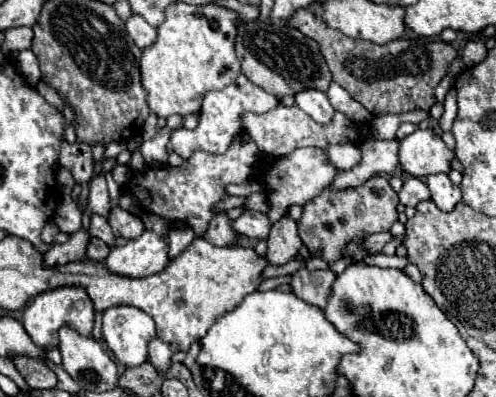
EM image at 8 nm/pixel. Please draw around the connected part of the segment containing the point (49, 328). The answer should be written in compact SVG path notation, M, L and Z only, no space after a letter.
M59 286L59 288L53 288L53 290L37 294L25 306L21 322L23 322L27 334L31 336L31 340L37 346L55 348L59 344L57 332L59 332L59 328L63 324L69 324L75 330L79 330L79 334L87 334L89 336L91 330L93 330L93 320L95 320L95 308L93 308L93 302L91 302L87 290L81 288L81 286Z

